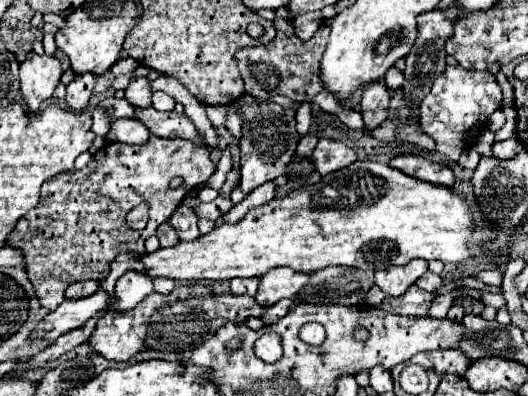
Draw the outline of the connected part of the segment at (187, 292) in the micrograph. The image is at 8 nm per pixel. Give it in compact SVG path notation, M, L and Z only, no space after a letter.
M176 284L174 292L168 294L168 296L162 296L162 294L156 294L152 292L150 296L146 296L136 308L128 310L128 312L106 312L98 324L96 324L96 330L92 332L88 344L92 346L92 350L100 356L104 356L106 360L130 360L136 352L140 352L142 348L142 340L144 340L144 332L146 332L146 324L148 324L148 318L152 316L154 308L158 308L160 304L166 304L166 302L172 302L172 300L186 300L188 296L208 296L210 290L204 286L204 284Z

